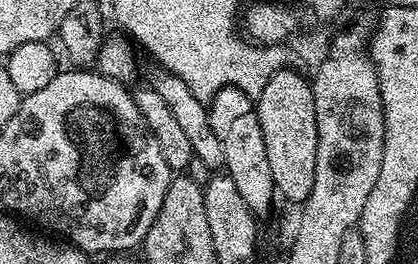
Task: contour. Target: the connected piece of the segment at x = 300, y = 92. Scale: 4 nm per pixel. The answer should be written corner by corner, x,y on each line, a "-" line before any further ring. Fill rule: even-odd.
293,68
277,69
268,79
264,91
256,98
256,108
260,119
260,131
264,131
264,147
268,150
268,163
272,170
274,187
279,198
301,203
308,199
312,191
312,183
316,179
316,143
318,128
316,127
316,103
312,95
312,84
301,77
301,72
293,73

